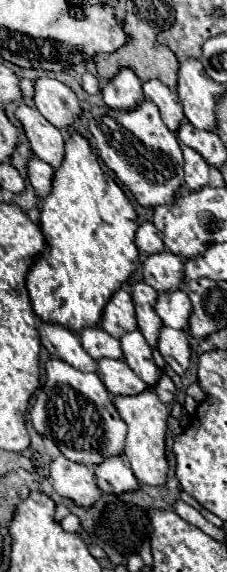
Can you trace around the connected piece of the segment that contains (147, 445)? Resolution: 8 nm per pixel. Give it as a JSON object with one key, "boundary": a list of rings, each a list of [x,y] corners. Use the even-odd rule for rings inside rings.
{"boundary":[[[146,390],[136,396],[114,396],[114,406],[118,408],[122,420],[128,424],[128,436],[124,454],[130,462],[130,468],[140,484],[160,486],[166,482],[168,476],[168,458],[166,458],[166,430],[168,430],[168,416],[170,410],[166,404],[158,400],[154,390]]]}

